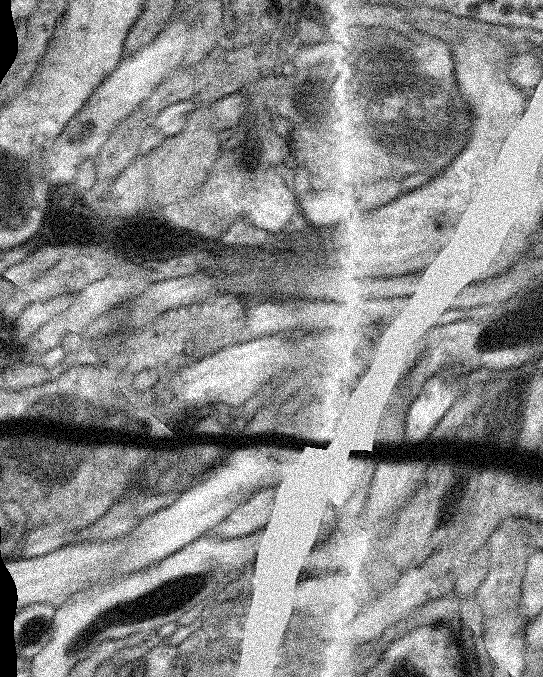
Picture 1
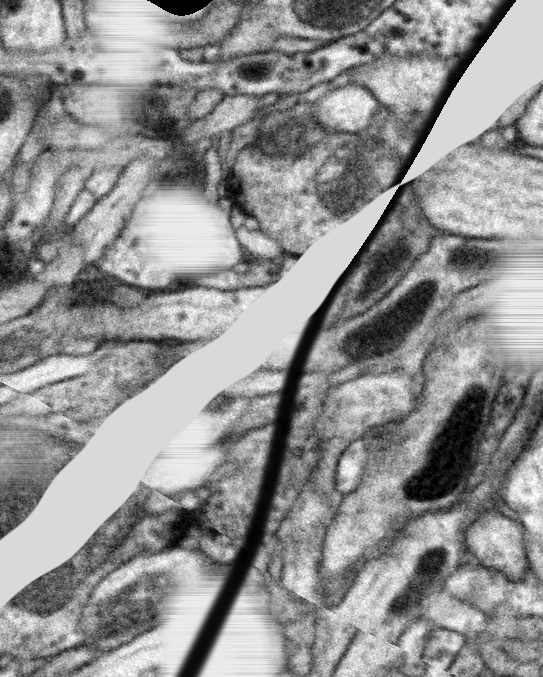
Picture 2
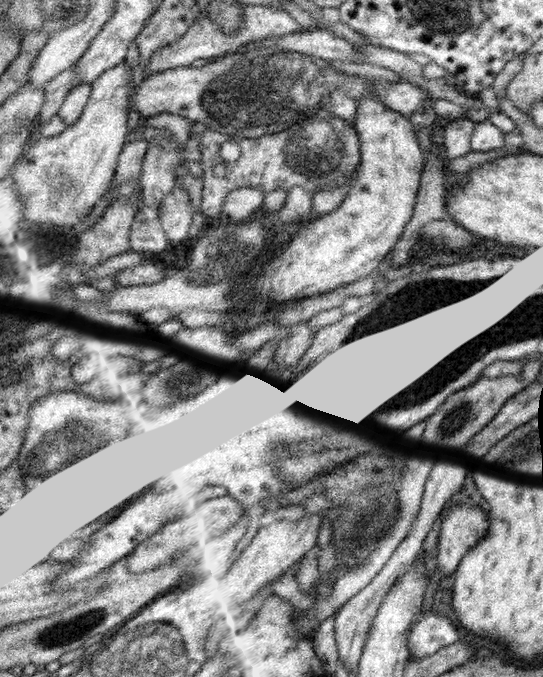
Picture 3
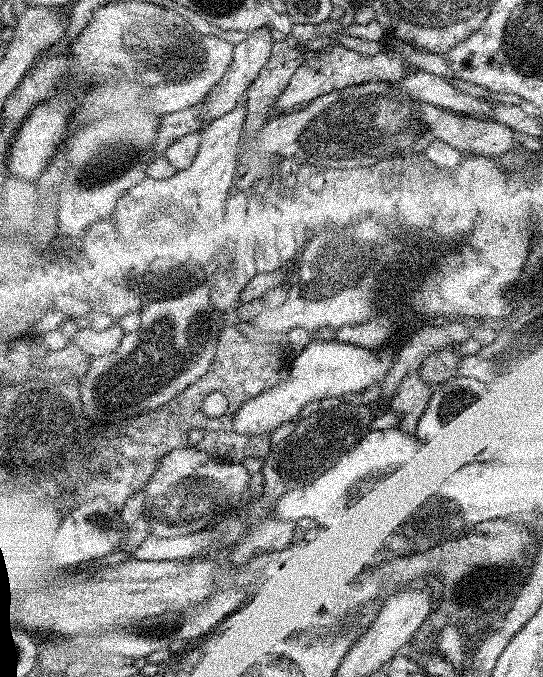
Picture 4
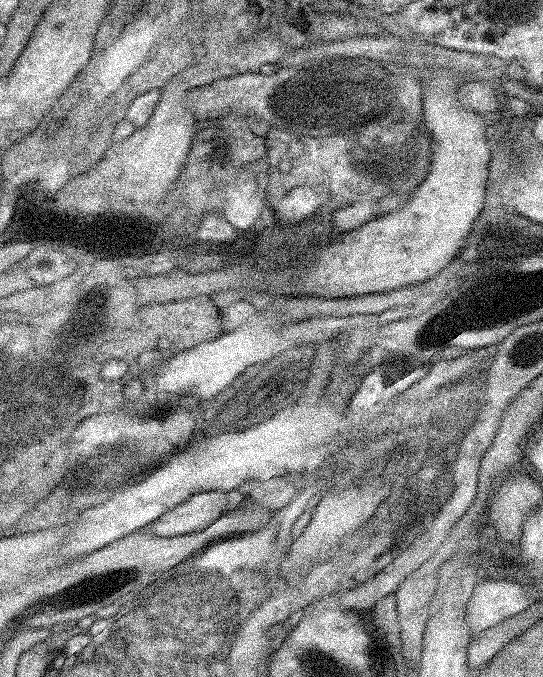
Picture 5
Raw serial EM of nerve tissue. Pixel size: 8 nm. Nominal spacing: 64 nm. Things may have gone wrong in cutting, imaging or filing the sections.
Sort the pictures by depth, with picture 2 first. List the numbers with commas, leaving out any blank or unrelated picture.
2, 1, 5, 3, 4

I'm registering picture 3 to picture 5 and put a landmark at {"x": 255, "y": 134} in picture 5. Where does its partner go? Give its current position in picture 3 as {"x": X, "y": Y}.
{"x": 189, "y": 135}

